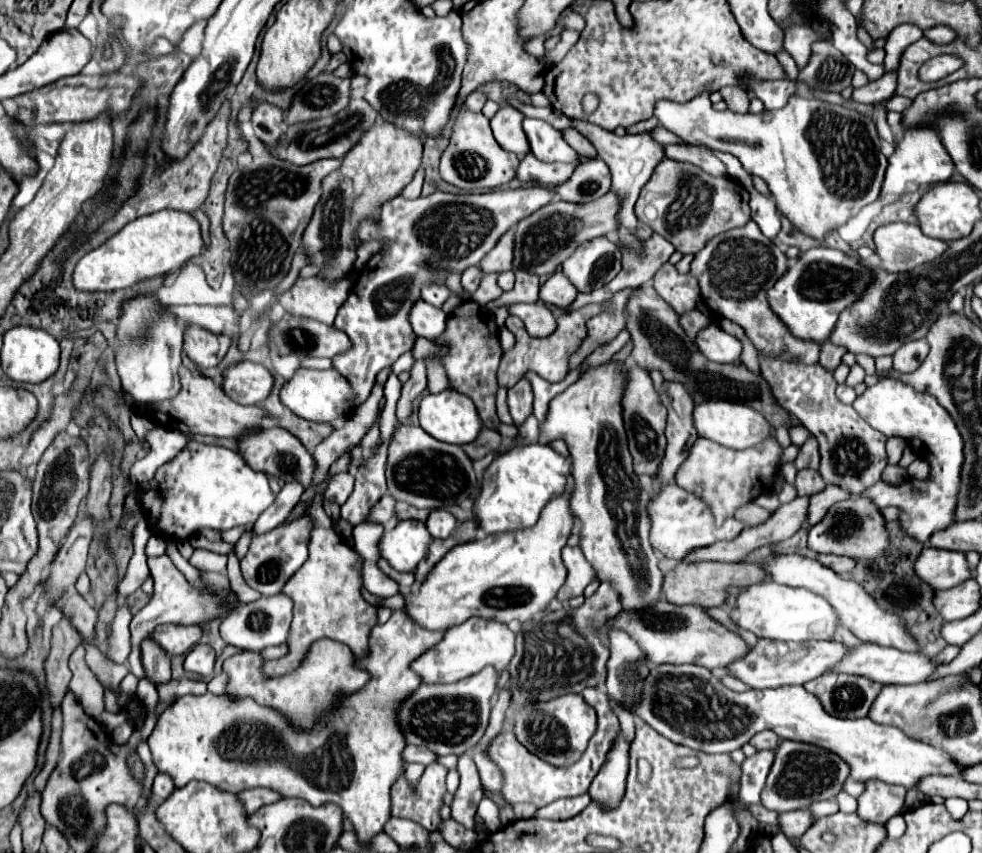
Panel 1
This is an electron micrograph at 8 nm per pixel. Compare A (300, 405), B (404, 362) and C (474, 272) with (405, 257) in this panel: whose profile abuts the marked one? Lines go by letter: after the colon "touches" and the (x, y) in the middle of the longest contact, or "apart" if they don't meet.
A: touches (347, 382)
B: touches (399, 356)
C: touches (469, 267)

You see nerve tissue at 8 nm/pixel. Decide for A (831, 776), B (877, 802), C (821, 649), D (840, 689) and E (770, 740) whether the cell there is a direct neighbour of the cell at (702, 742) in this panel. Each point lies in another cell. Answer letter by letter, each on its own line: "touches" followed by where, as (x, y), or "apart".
A: touches (821, 748)
B: touches (887, 782)
C: touches (776, 686)
D: touches (827, 711)
E: touches (764, 730)

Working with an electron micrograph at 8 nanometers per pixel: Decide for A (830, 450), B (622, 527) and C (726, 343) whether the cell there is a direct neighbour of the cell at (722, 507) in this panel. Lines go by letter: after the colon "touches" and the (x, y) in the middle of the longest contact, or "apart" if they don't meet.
A: apart
B: apart
C: apart

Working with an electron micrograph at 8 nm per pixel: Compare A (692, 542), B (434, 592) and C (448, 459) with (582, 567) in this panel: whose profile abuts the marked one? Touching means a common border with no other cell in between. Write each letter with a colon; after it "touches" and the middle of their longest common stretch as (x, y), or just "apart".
A: apart
B: touches (565, 568)
C: apart

